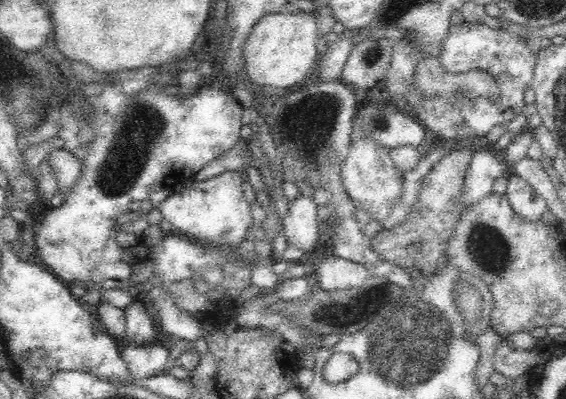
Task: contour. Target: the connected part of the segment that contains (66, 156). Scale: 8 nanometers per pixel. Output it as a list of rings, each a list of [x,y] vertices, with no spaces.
[[[53,149],[47,155],[46,161],[54,170],[59,184],[58,191],[67,195],[71,191],[72,185],[77,181],[81,167],[83,167],[81,156],[65,149]]]

